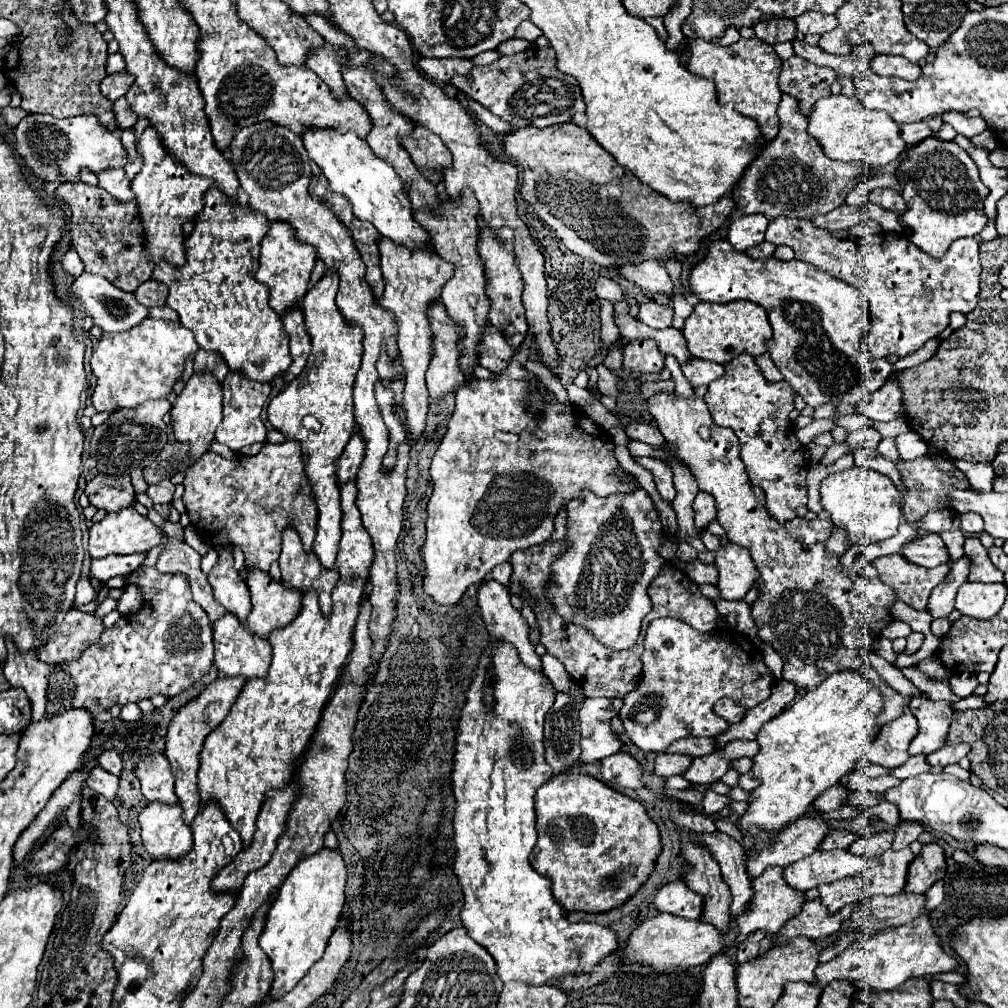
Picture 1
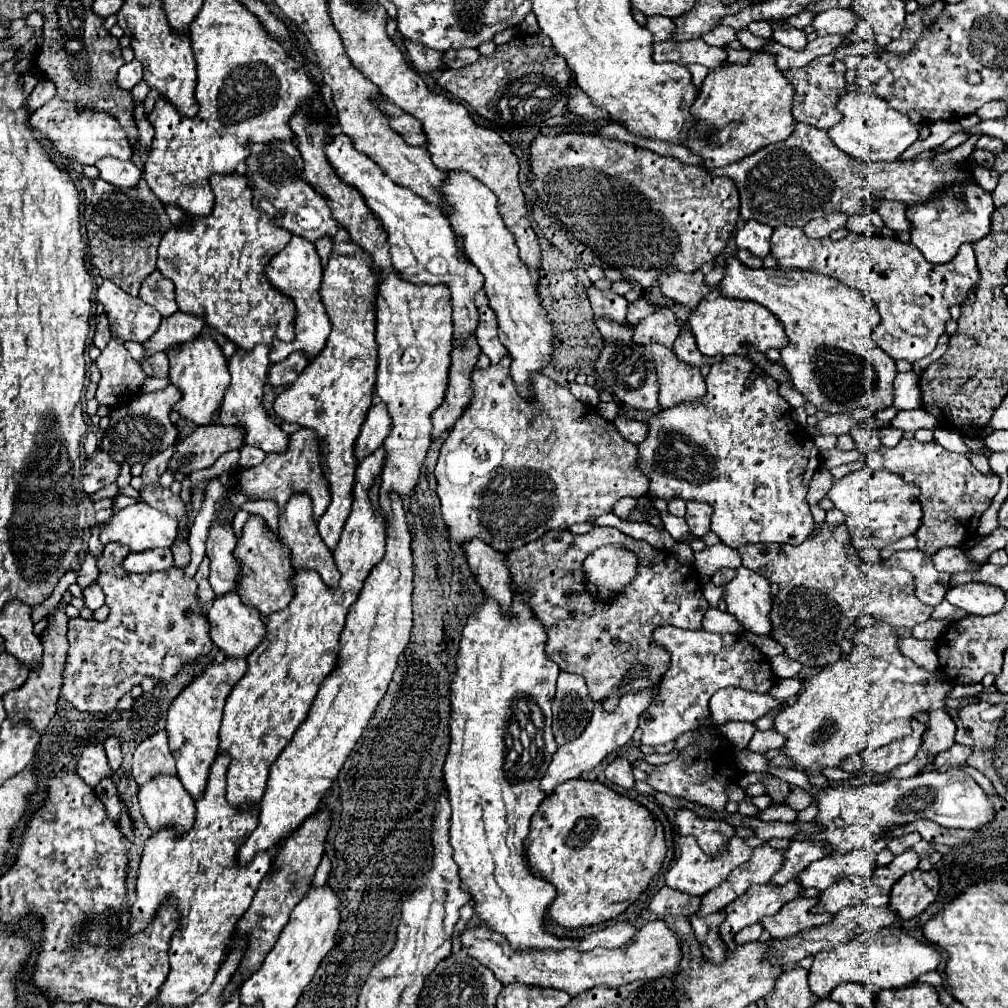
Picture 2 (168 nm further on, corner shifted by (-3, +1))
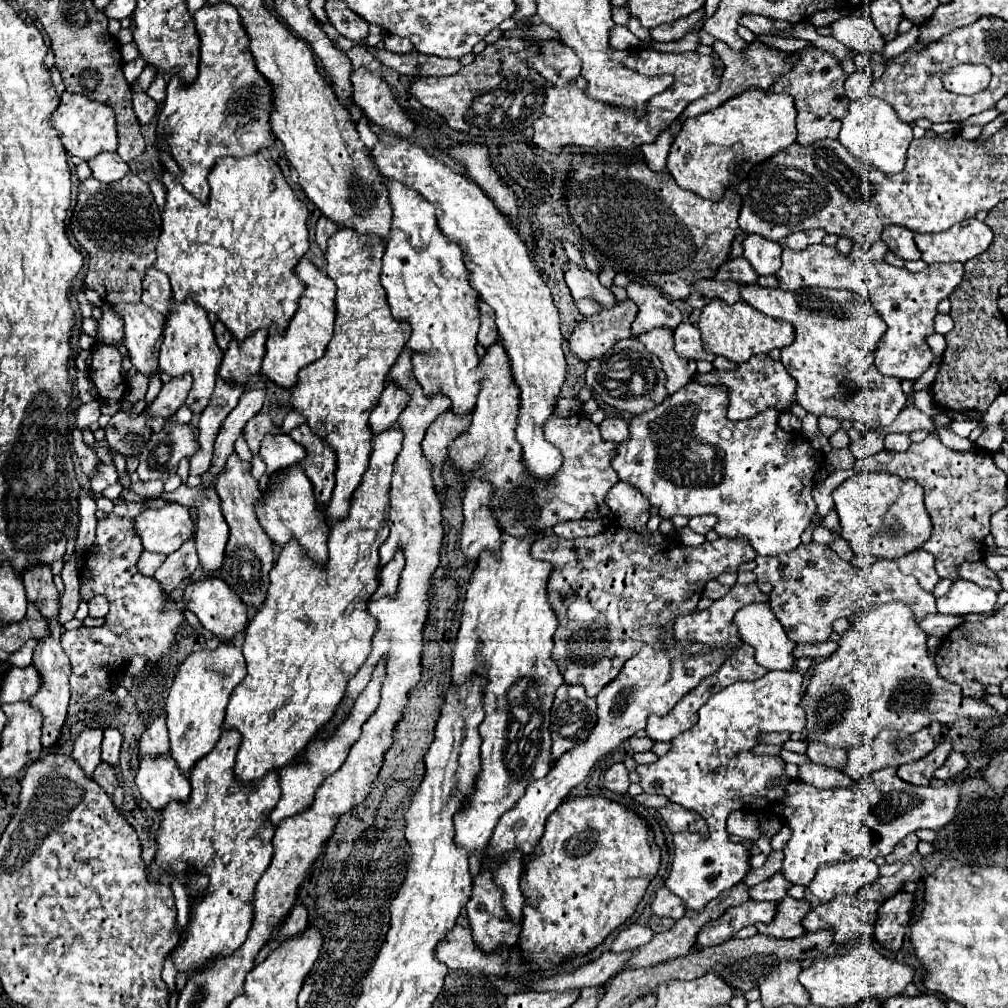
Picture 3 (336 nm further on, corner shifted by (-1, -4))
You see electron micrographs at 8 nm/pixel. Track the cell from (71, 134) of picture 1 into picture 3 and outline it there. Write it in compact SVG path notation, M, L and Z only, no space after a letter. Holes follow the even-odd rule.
M63 92L59 106L51 116L51 126L59 132L59 138L65 146L65 150L73 156L79 156L85 162L89 162L91 158L95 158L101 152L117 152L119 136L117 136L115 114L109 106L99 104L95 100L83 98L79 94Z

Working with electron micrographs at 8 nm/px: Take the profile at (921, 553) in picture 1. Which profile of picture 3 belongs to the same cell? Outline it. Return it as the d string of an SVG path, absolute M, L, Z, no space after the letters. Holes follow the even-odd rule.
M983 560L959 564L959 566L957 566L957 574L959 574L959 578L969 580L969 582L973 582L973 584L977 584L977 586L985 586L985 588L993 588L995 592L1001 592L999 580L997 580L995 572L989 570Z

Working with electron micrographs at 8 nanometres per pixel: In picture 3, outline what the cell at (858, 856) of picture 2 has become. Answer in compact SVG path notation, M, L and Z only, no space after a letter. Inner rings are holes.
M855 858L851 862L821 866L807 888L817 898L829 902L837 894L843 894L843 892L855 894L859 892L859 888L865 888L877 878L879 878L879 868L873 860Z

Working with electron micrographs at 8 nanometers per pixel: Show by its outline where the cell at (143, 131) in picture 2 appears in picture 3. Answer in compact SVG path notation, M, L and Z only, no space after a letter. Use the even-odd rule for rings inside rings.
M133 94L133 110L143 126L147 126L153 120L153 116L157 114L157 108L159 108L157 102L147 94Z

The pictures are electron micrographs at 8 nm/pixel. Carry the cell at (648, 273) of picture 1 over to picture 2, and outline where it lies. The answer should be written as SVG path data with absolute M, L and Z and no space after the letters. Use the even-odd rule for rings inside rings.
M677 271L673 275L661 275L659 289L665 297L693 309L701 299L711 295L717 289L717 285L709 287L705 283L703 271L695 271L695 273Z

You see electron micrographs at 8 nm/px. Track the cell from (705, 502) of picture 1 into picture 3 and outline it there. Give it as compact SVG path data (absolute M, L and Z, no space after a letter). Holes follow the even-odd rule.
M695 516L689 520L689 528L697 534L707 534L715 526L715 516Z

